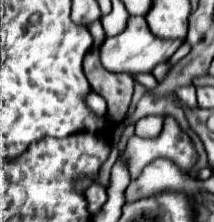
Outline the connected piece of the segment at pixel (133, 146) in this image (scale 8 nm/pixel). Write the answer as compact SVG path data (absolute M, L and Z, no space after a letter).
M174 117L164 119L164 129L158 137L140 139L132 135L128 139L128 147L124 149L122 157L132 181L140 177L146 165L150 165L154 159L160 159L160 157L170 159L184 173L190 173L198 161L198 153L194 149L192 139L180 129Z

